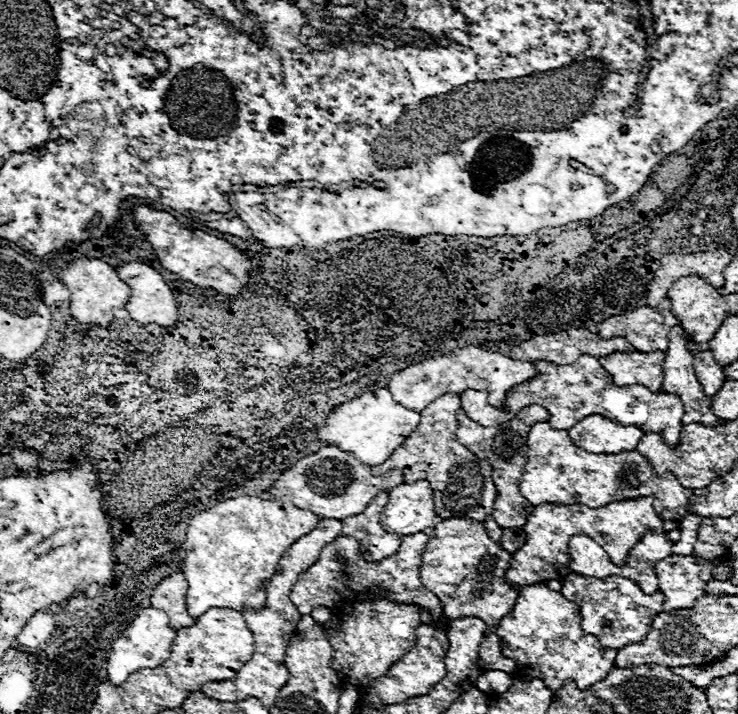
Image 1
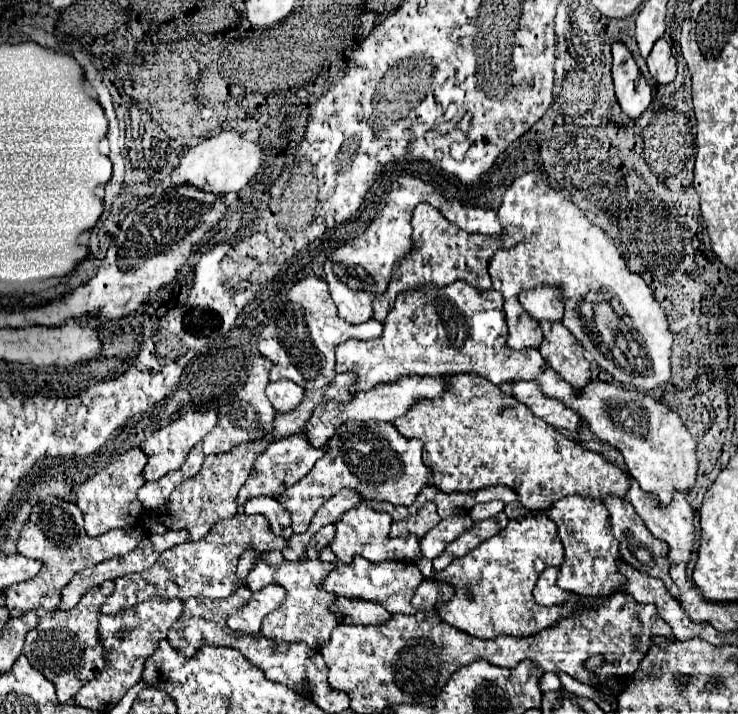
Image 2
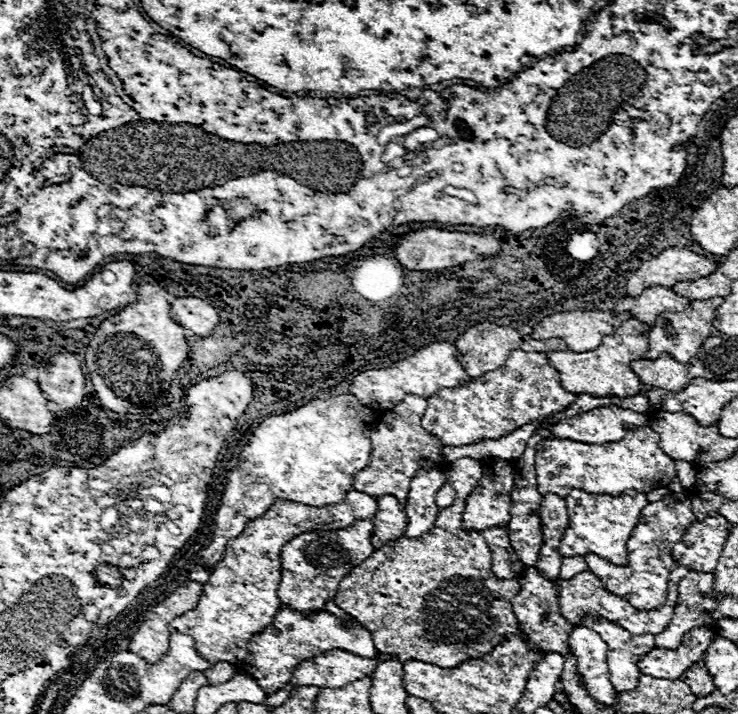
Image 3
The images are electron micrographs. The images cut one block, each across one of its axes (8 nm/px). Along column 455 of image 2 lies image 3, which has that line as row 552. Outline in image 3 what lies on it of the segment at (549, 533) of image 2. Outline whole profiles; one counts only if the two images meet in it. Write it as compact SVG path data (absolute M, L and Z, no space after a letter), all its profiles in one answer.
M570 490L570 494L566 496L570 526L564 532L564 538L560 540L560 554L568 558L568 556L584 556L588 552L596 552L602 558L608 558L608 562L612 564L618 566L628 564L626 540L636 528L640 510L646 504L648 504L646 494L640 494L636 490L628 490L626 494L620 496L602 496L602 494L586 494L580 490Z

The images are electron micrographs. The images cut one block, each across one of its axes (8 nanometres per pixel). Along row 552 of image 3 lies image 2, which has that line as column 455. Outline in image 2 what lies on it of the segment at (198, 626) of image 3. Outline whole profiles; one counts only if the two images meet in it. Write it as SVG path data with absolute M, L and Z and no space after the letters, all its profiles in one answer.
M418 204L412 214L412 238L414 238L414 250L408 252L408 256L400 258L394 264L392 280L382 296L378 296L372 302L372 310L376 320L384 322L388 310L394 304L394 298L404 292L406 288L418 288L424 284L436 284L436 286L448 286L456 280L466 280L468 284L476 286L478 290L490 290L492 282L488 276L488 260L490 256L504 246L502 238L496 236L484 236L484 234L470 234L460 230L456 224L446 220L434 206L430 204Z

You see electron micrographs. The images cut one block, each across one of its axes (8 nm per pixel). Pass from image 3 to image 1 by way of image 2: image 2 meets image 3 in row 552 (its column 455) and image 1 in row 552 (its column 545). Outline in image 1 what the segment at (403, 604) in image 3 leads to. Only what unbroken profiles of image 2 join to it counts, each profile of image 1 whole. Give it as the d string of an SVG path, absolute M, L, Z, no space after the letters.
M448 518L436 524L434 534L426 542L420 564L420 578L424 586L444 602L444 616L450 620L476 616L488 626L500 622L516 602L518 592L504 582L504 572L512 554L490 540L484 526L470 518Z

